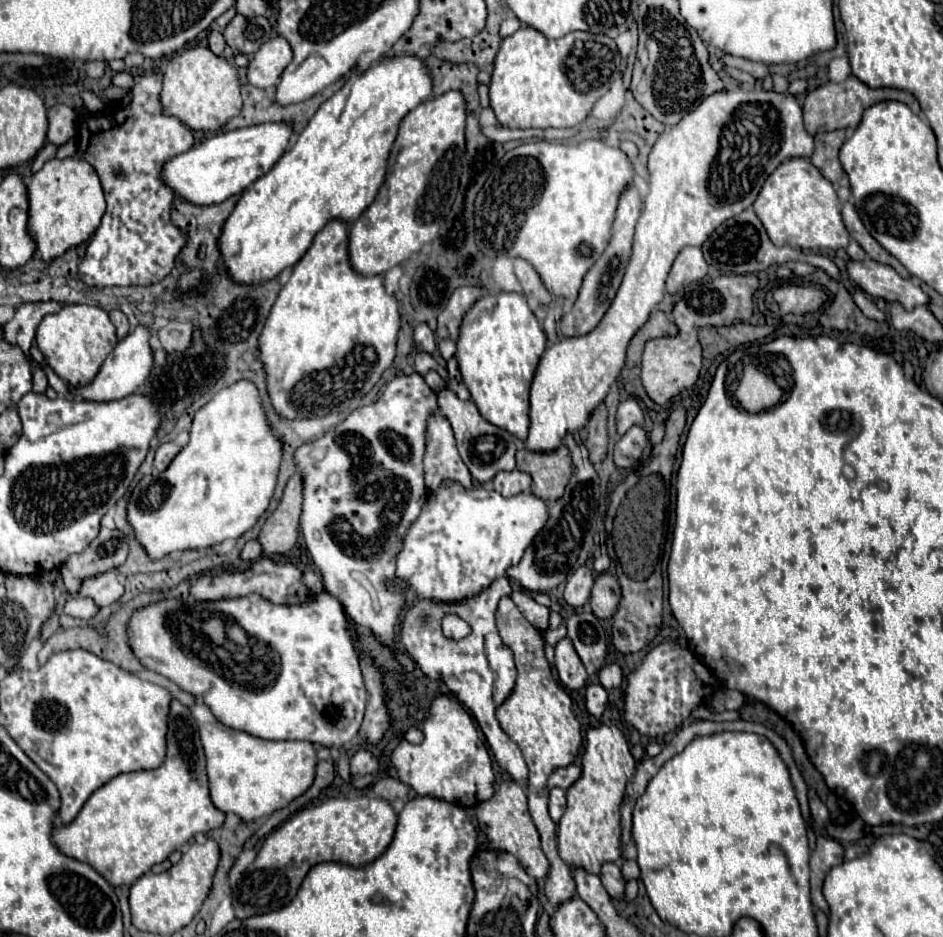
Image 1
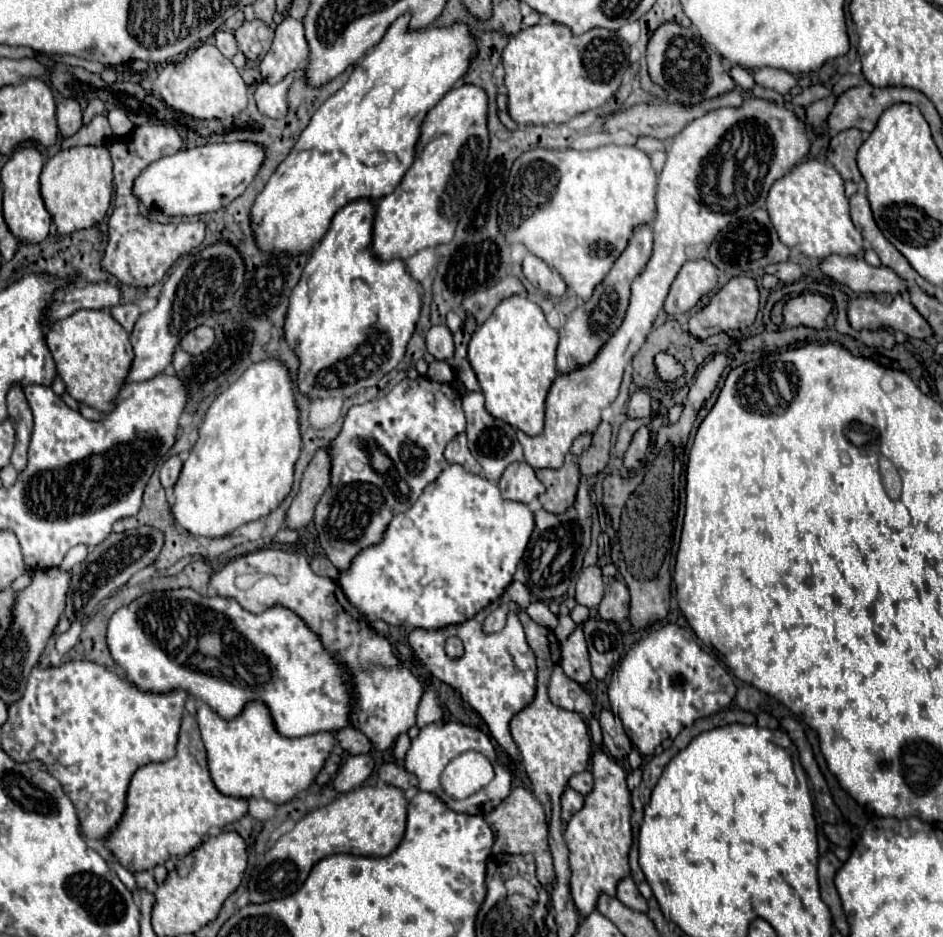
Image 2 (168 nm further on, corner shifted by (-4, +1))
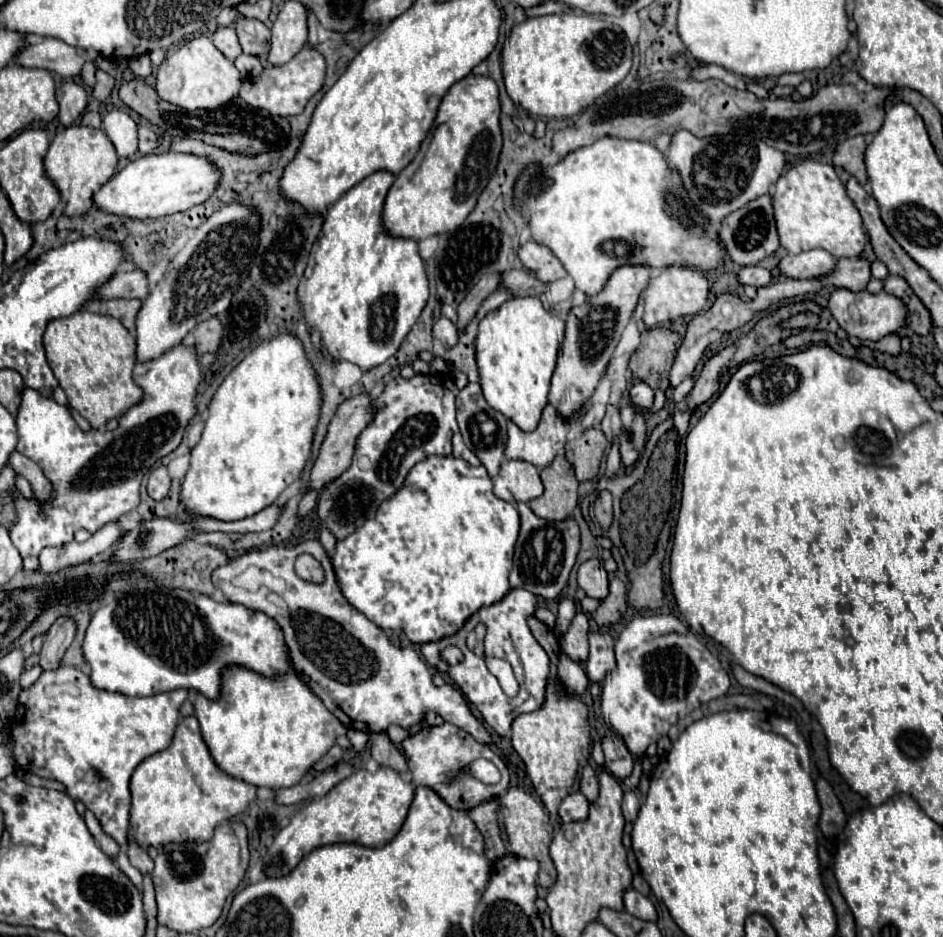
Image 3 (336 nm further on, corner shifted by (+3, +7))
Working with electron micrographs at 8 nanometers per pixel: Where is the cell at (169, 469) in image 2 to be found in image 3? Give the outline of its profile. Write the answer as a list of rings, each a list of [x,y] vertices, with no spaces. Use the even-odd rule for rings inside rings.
[[[156,467],[154,471],[150,471],[146,487],[148,487],[148,495],[154,501],[162,501],[168,495],[168,489],[170,489],[170,477],[168,477],[166,467]]]

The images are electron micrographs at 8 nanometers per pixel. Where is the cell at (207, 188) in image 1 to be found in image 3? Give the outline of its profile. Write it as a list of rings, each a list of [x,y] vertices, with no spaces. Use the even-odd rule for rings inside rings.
[[[158,153],[130,161],[100,191],[92,195],[92,201],[96,207],[110,215],[148,219],[172,215],[176,211],[186,211],[192,205],[206,201],[214,193],[216,185],[218,169],[210,165],[210,161],[206,161],[204,157],[188,153]]]

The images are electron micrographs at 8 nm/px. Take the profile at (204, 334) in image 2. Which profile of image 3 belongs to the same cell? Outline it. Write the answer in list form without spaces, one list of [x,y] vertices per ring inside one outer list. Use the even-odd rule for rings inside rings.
[[[216,317],[202,321],[192,333],[194,333],[196,349],[200,353],[216,353],[222,345],[222,339],[224,339],[222,323]]]

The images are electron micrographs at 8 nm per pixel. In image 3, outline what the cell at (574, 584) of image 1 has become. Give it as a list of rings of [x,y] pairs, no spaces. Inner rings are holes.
[[[588,559],[578,569],[578,585],[586,591],[588,597],[604,599],[608,595],[608,575],[602,559]]]

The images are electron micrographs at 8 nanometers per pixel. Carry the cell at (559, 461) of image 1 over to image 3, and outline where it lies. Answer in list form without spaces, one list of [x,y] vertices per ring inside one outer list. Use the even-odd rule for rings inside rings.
[[[556,457],[542,471],[542,483],[544,493],[528,503],[530,509],[546,521],[570,519],[572,511],[578,505],[578,481],[566,457]]]

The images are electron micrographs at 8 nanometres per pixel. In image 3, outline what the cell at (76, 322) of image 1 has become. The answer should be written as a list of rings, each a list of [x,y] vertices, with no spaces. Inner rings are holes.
[[[78,311],[70,317],[54,319],[46,327],[44,347],[46,347],[50,369],[54,371],[60,387],[68,397],[68,405],[76,409],[84,419],[88,419],[92,429],[104,427],[110,419],[120,419],[130,407],[142,401],[144,395],[142,387],[138,387],[132,379],[132,369],[136,365],[136,341],[118,319],[94,311]]]

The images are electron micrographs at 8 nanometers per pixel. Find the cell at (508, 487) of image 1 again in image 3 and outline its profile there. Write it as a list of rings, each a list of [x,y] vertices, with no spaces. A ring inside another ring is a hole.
[[[502,461],[500,473],[494,477],[494,495],[508,501],[532,501],[544,493],[540,473],[532,463],[526,461]]]

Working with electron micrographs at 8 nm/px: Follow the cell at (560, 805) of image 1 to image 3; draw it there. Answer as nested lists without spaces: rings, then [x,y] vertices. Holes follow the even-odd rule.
[[[572,793],[572,795],[568,795],[568,797],[562,801],[558,815],[560,815],[560,819],[562,819],[564,823],[586,821],[586,817],[588,817],[588,807],[590,807],[590,803],[588,803],[588,799],[586,799],[582,793]]]

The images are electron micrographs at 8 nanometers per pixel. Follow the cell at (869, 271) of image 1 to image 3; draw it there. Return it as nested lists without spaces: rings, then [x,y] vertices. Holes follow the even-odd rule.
[[[812,249],[800,255],[784,255],[778,261],[778,271],[788,279],[812,279],[830,273],[834,265],[836,261],[830,257],[830,253],[824,249]]]

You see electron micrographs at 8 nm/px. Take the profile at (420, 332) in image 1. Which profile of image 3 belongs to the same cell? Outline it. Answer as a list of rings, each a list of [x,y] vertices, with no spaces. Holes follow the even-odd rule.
[[[440,317],[434,323],[434,337],[440,339],[446,347],[454,347],[458,343],[458,329],[456,329],[456,325],[450,319]]]

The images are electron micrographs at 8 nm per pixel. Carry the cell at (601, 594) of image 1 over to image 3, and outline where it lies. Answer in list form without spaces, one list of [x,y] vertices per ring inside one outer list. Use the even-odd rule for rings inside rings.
[[[616,577],[610,581],[610,593],[602,599],[598,611],[592,615],[598,627],[610,627],[626,611],[626,585]]]

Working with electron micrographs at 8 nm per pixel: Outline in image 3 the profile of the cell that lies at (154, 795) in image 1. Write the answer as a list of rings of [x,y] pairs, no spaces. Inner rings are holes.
[[[194,715],[184,717],[178,723],[174,741],[166,751],[150,755],[136,767],[130,791],[130,823],[136,833],[132,839],[142,847],[180,841],[208,841],[222,819],[242,813],[248,803],[256,799],[254,785],[224,773],[214,763]]]

